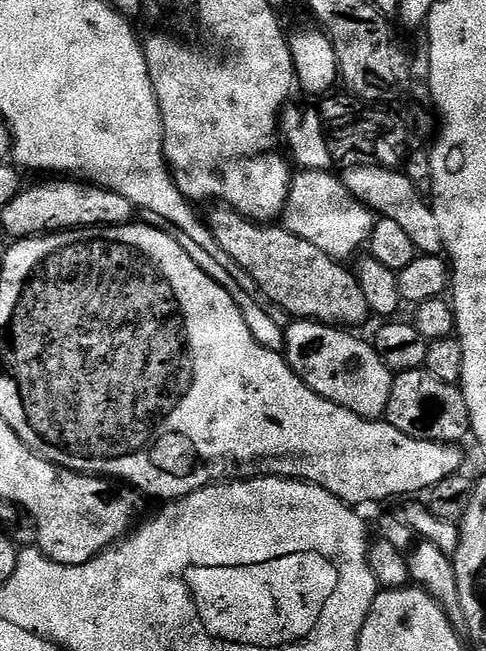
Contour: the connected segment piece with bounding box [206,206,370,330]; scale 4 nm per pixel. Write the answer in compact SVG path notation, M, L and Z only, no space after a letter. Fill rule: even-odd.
M227 206L213 208L216 209L206 216L206 228L207 231L208 228L212 231L212 236L216 239L215 247L251 281L255 291L269 305L277 304L282 311L289 312L289 317L297 320L319 320L322 324L339 326L345 330L356 330L359 324L370 320L368 303L366 297L362 295L362 286L358 286L355 271L348 269L347 272L341 261L335 260L333 256L322 254L322 250L318 250L318 246L310 246L310 242L306 242L306 238L298 238L283 226L272 228L276 226L248 220Z

